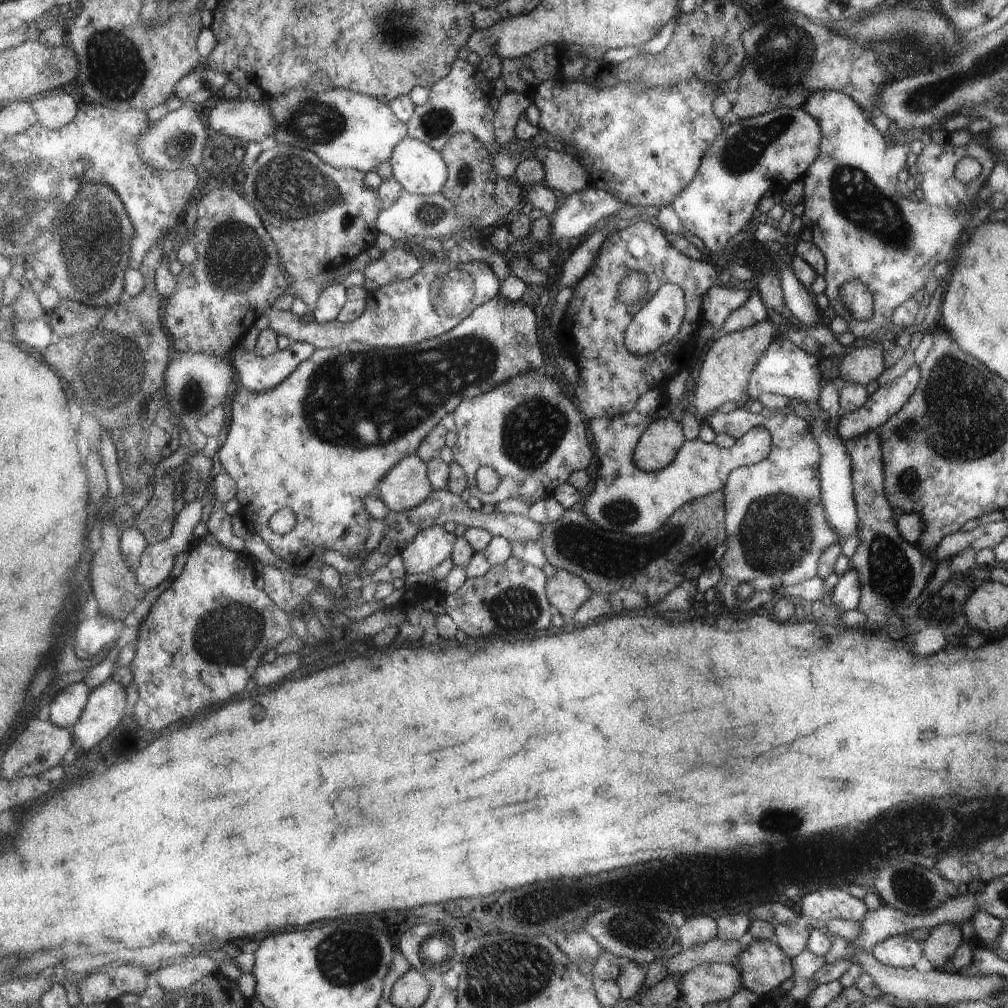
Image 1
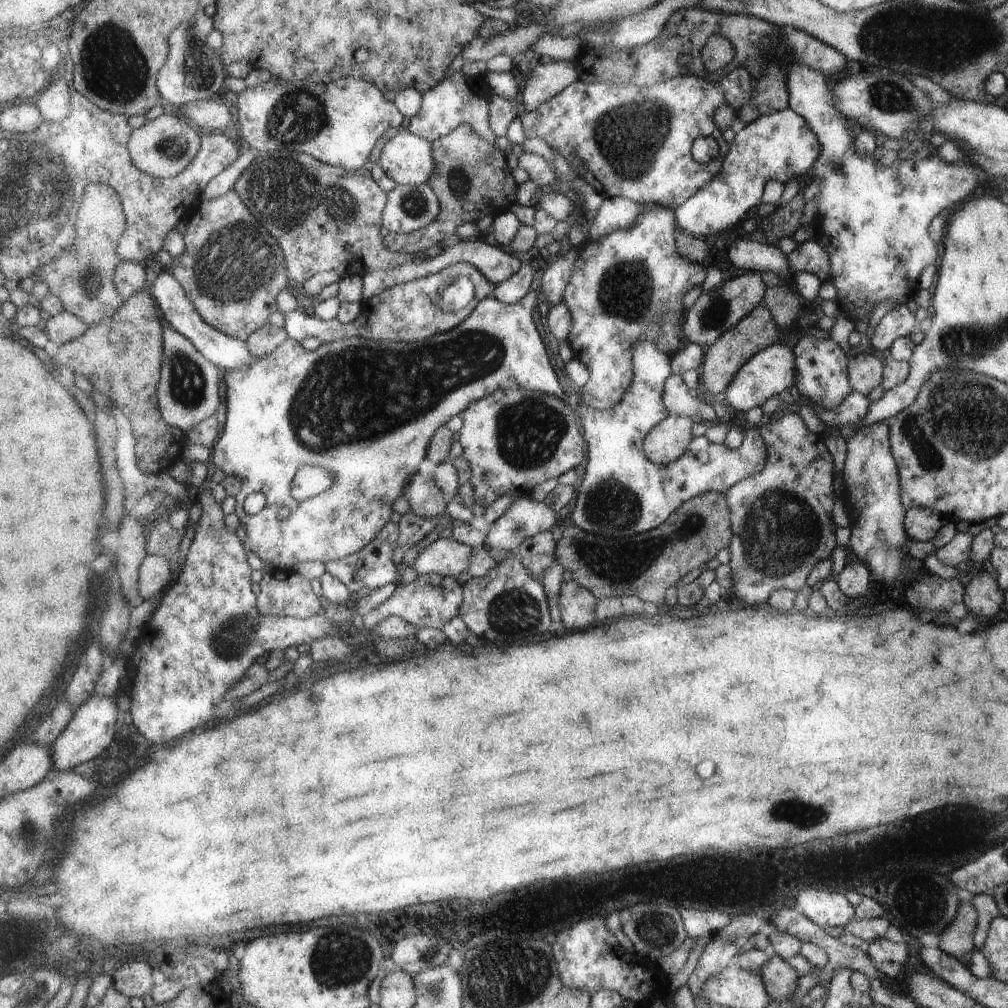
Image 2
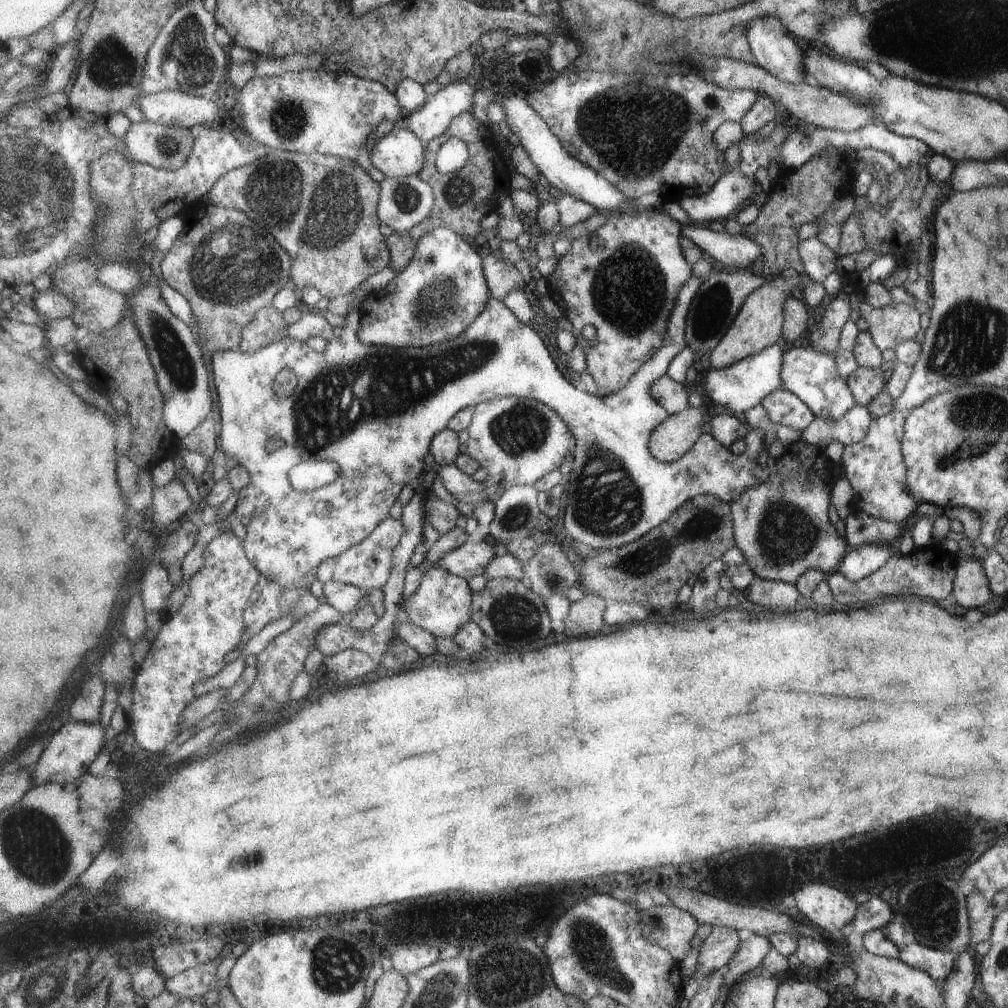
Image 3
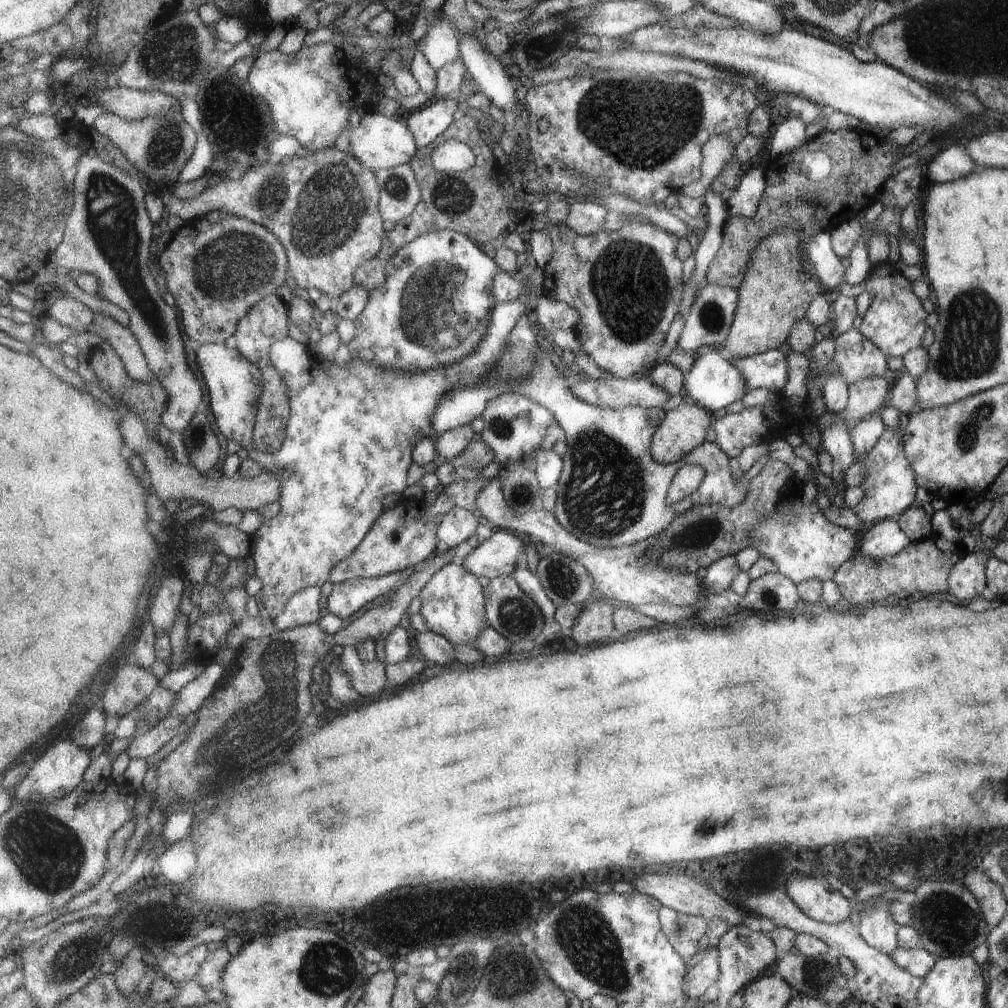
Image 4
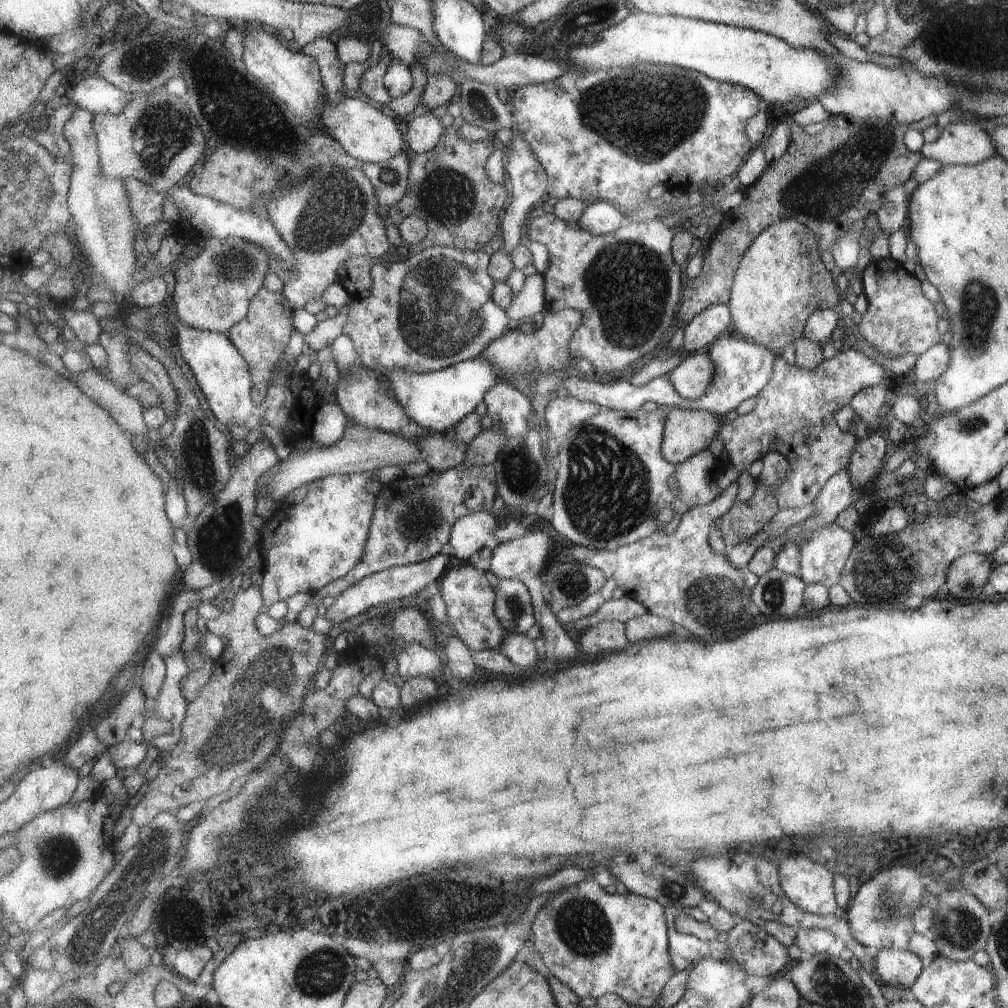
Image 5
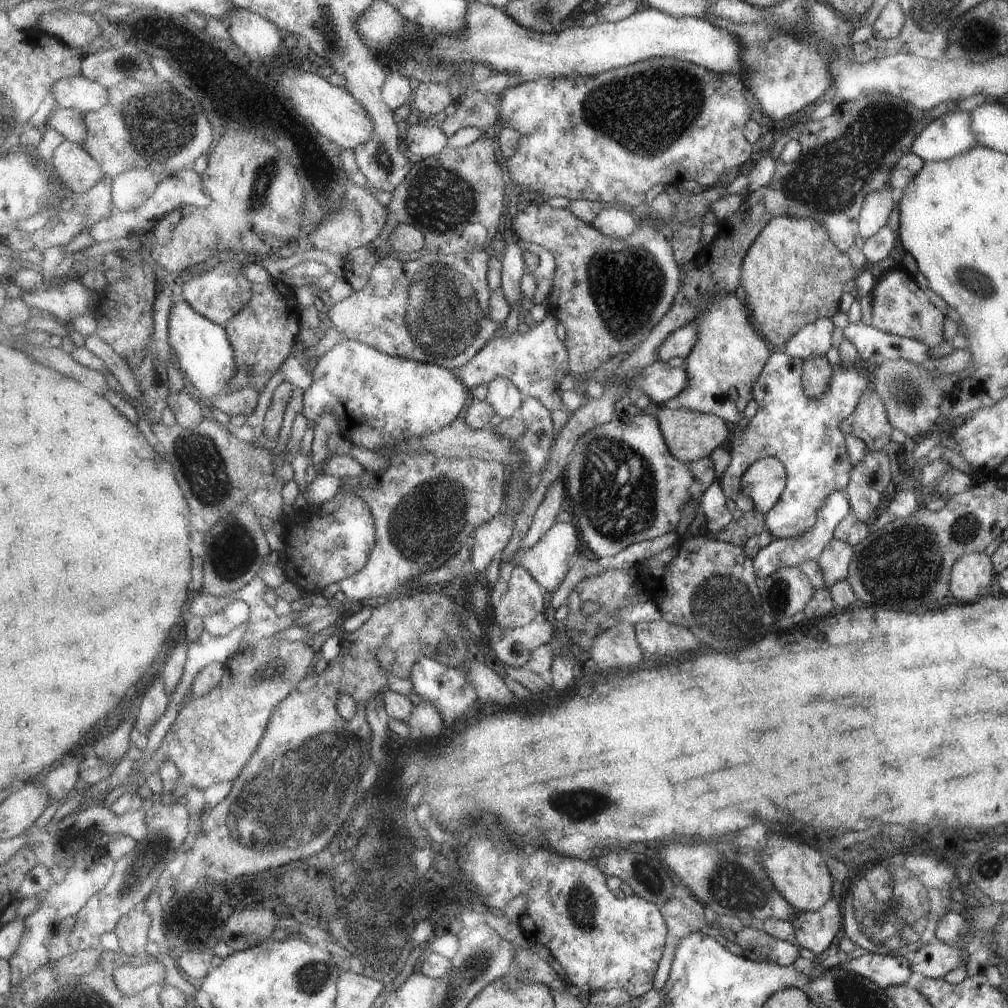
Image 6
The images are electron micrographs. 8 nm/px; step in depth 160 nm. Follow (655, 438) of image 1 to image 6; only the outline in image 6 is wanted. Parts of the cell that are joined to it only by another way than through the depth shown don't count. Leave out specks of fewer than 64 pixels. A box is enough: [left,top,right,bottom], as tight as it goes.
[656,407,731,463]

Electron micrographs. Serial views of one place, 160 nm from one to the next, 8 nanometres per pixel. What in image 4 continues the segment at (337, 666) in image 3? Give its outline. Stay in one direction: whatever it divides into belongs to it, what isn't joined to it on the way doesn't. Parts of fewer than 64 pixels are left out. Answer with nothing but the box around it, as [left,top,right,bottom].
[337,645,389,696]

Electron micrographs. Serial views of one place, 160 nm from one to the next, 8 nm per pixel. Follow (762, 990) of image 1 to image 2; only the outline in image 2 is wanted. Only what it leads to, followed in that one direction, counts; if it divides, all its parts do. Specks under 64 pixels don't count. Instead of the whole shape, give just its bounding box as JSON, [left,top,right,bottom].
[761,954,800,1001]

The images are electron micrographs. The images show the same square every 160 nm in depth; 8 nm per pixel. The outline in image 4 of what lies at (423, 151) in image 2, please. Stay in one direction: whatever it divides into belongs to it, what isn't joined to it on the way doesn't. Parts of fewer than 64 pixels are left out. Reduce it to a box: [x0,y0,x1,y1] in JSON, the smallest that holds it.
[348,109,419,171]

